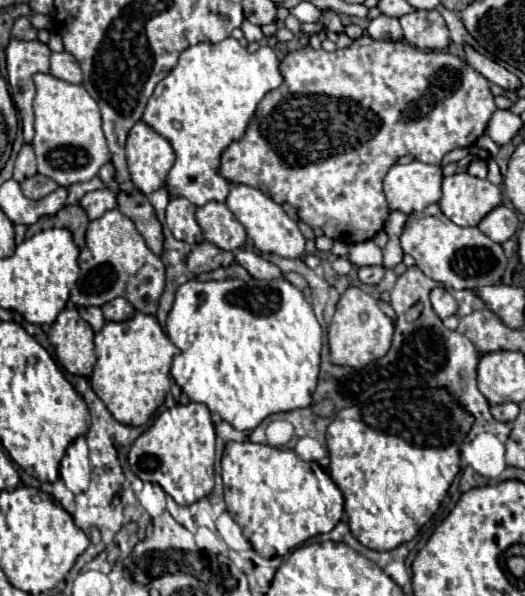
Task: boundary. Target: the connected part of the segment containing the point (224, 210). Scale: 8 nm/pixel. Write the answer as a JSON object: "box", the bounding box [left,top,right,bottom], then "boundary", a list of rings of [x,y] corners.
{"box":[196,202,246,250],"boundary":[[[208,202],[196,208],[196,220],[204,238],[222,250],[238,250],[246,242],[244,226],[222,202]]]}

